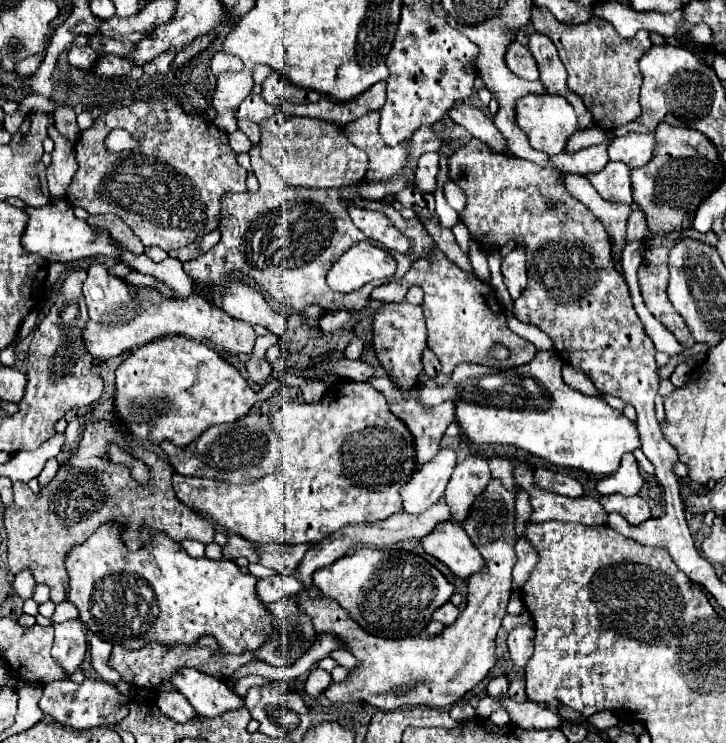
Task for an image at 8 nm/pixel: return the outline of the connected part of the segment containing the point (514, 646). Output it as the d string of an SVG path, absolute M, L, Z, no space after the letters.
M519 626L509 632L507 646L509 646L509 654L515 666L521 668L527 664L529 656L533 654L533 638L535 638L535 628L531 626Z

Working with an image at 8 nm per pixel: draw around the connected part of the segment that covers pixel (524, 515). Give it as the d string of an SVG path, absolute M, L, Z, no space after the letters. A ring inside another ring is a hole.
M523 492L517 494L517 536L523 534L523 522L529 518L529 496Z

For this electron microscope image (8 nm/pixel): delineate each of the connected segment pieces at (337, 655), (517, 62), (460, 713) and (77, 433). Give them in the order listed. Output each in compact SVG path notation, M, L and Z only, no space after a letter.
M335 650L335 652L331 652L331 658L339 664L339 666L343 666L343 668L347 668L349 672L353 672L355 668L357 668L357 658L349 652L349 650Z
M513 42L505 54L505 64L507 68L517 74L519 78L525 80L539 80L539 68L537 62L533 60L533 54L529 52L527 46L521 42Z
M461 700L461 702L457 702L457 704L451 706L449 714L451 714L451 718L457 720L457 722L467 722L467 718L473 718L473 716L475 716L475 708Z
M75 417L67 424L67 430L65 430L65 450L75 450L79 444L79 438L81 438L81 424L78 417Z

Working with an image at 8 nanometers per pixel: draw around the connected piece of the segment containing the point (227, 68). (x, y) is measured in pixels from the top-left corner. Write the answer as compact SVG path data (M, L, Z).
M217 52L211 60L211 72L215 76L223 74L223 72L239 72L243 68L243 62L237 56L227 56L223 52Z

